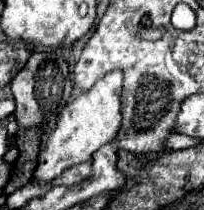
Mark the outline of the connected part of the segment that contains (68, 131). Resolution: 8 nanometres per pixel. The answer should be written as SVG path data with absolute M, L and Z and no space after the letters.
M115 70L105 78L101 78L91 90L79 94L71 104L63 108L53 130L47 134L43 150L39 152L37 168L31 180L33 184L39 186L51 184L69 166L91 160L93 152L97 152L101 146L105 146L117 136L121 126L121 84L123 84L123 74Z

